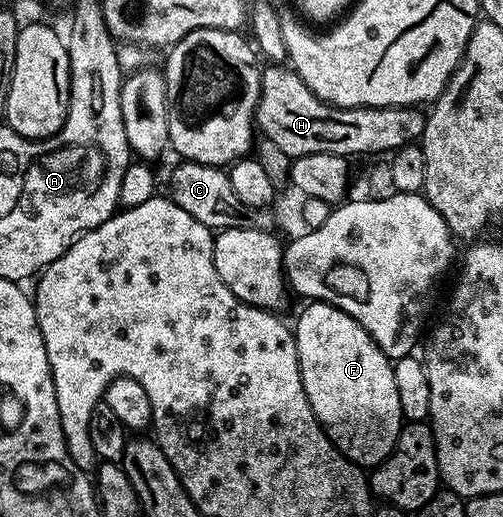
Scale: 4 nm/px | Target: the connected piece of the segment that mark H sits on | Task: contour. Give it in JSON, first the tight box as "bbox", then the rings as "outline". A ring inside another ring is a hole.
{"bbox":[255,64,426,160],"outline":[[[269,64],[261,72],[261,95],[257,101],[255,126],[281,151],[287,152],[290,160],[315,152],[385,156],[420,139],[426,120],[426,115],[421,113],[420,109],[400,106],[330,106],[328,102],[321,102],[288,65]]]}

